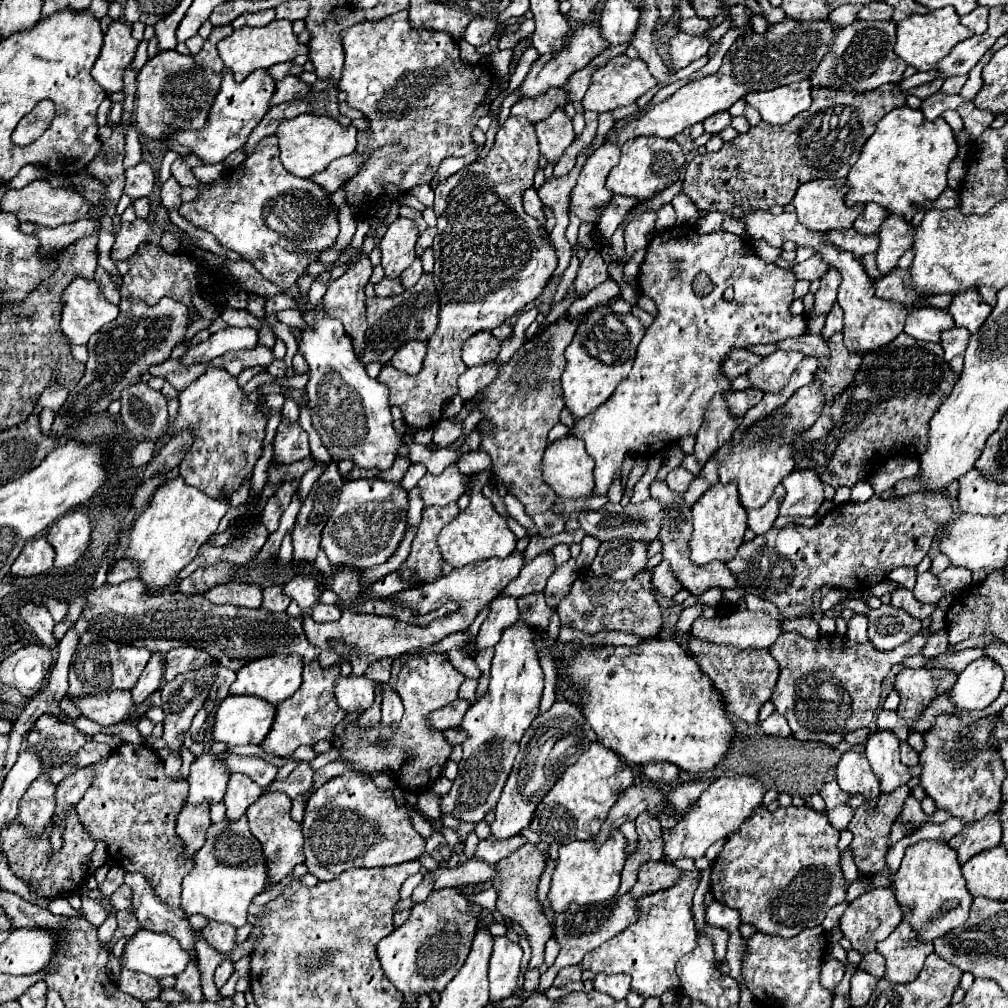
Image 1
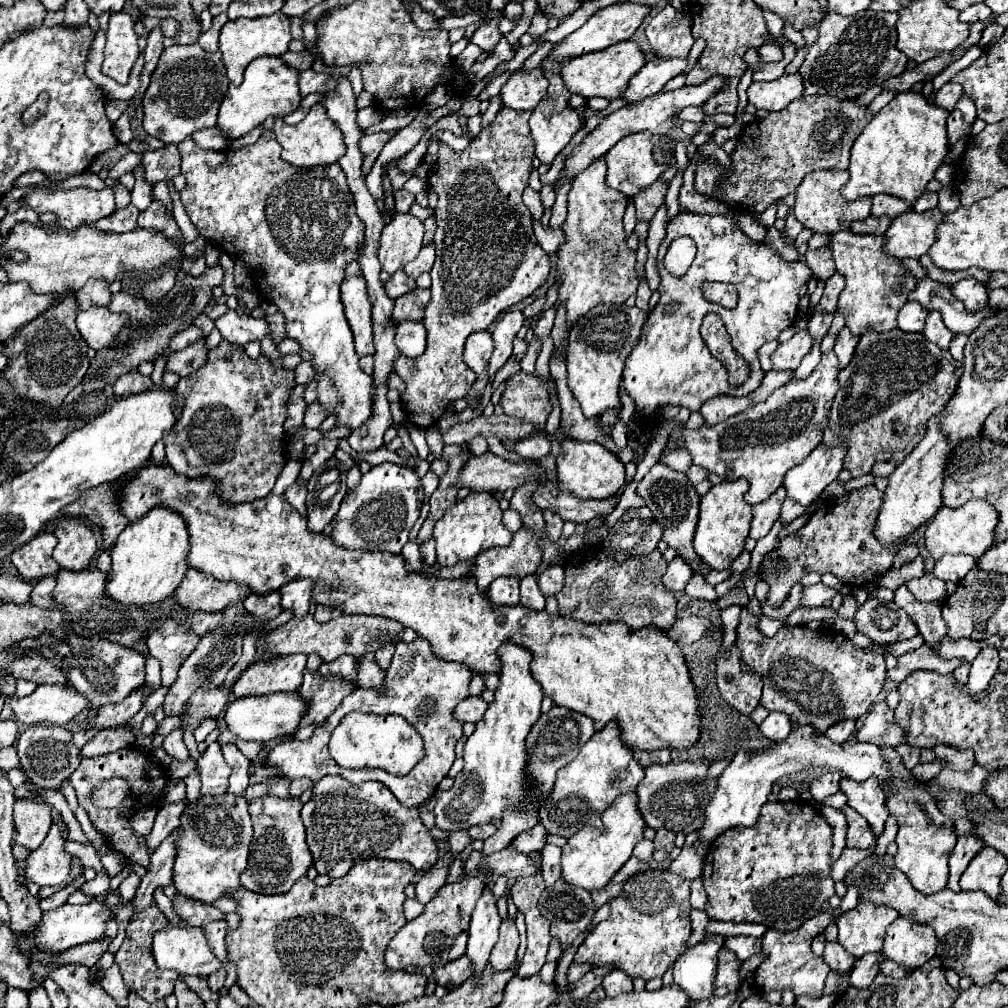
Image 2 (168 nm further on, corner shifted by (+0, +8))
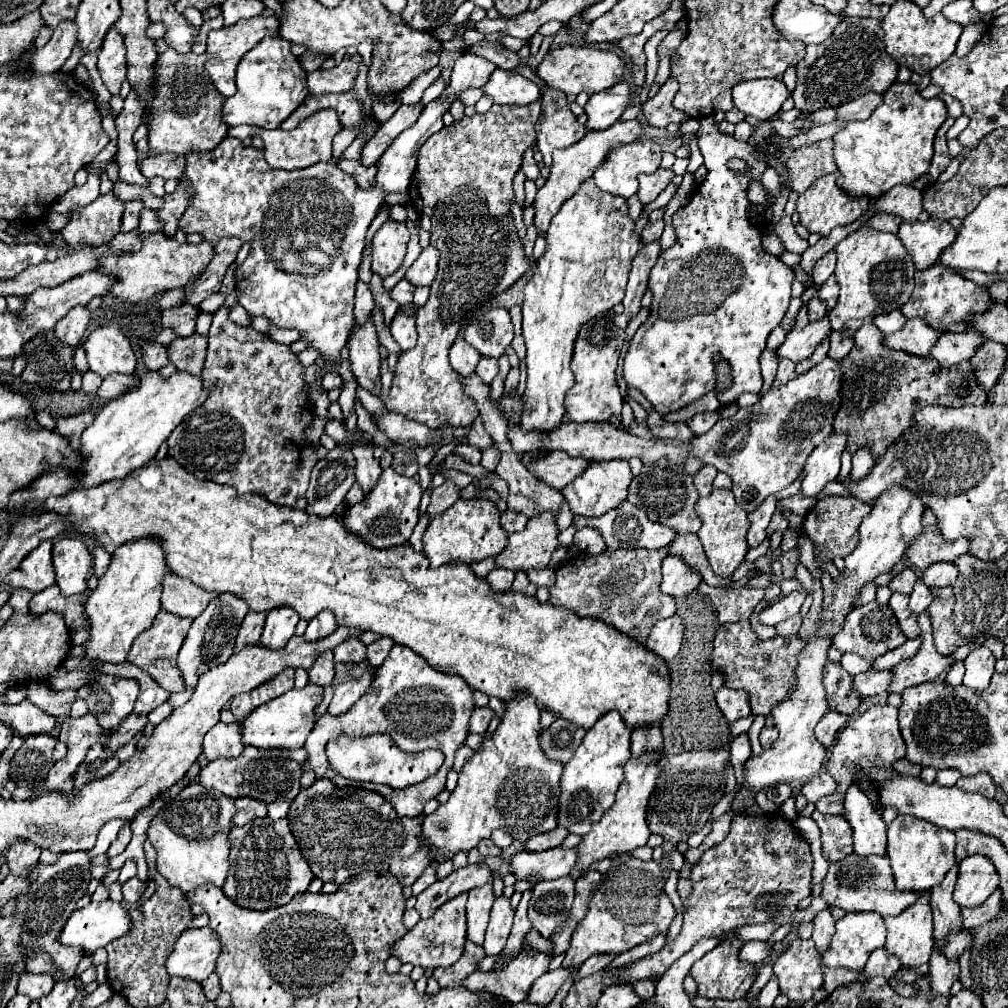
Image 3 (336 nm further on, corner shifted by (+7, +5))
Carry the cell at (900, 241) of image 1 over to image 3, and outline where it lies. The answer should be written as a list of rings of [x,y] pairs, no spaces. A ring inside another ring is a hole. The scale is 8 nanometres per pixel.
[[[927,219],[925,223],[919,221],[903,223],[897,235],[903,241],[905,249],[913,255],[915,267],[927,269],[935,265],[941,251],[955,241],[957,229],[953,229],[945,221]]]

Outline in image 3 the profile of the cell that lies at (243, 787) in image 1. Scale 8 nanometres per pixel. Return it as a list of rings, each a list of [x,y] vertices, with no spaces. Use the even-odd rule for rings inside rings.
[[[217,723],[207,735],[203,743],[203,753],[209,759],[219,757],[237,757],[241,755],[245,743],[241,739],[241,723]]]

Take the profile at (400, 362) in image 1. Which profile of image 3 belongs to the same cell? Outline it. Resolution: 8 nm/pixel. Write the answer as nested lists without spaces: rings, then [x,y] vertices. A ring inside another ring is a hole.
[[[397,313],[391,327],[391,335],[401,345],[401,351],[409,351],[417,343],[417,331],[415,331],[415,317]]]

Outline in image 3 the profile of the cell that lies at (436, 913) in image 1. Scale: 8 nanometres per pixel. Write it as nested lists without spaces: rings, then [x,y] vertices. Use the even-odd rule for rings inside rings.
[[[461,893],[459,897],[441,905],[441,909],[437,909],[433,917],[429,917],[425,921],[419,921],[411,931],[407,931],[405,937],[401,937],[395,943],[393,955],[401,963],[411,963],[413,967],[415,965],[419,965],[423,969],[449,967],[453,961],[457,961],[461,957],[463,947],[465,947],[465,935],[467,935],[465,903],[467,903],[467,893]]]

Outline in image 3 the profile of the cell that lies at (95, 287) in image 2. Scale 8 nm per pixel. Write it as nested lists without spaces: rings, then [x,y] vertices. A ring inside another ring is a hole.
[[[83,305],[73,307],[73,309],[65,315],[65,319],[61,319],[61,321],[57,323],[57,327],[55,327],[55,337],[57,337],[61,343],[77,349],[77,347],[81,345],[81,339],[83,339],[83,333],[85,333],[87,325],[89,325],[89,315],[91,315],[89,309],[83,307]]]

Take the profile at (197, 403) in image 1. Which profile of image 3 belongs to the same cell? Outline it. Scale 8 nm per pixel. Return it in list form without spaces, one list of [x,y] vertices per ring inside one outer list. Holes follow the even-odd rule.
[[[225,307],[215,311],[209,331],[203,379],[205,383],[213,381],[211,395],[181,423],[181,427],[171,433],[167,439],[169,455],[173,455],[173,459],[197,479],[231,485],[239,495],[259,493],[275,505],[305,509],[305,491],[309,487],[311,469],[319,461],[317,449],[321,447],[319,441],[311,443],[305,435],[305,429],[313,421],[313,407],[303,393],[305,367],[299,363],[297,353],[293,353],[289,345],[267,339],[253,327],[239,327],[231,323],[227,315],[229,311]]]

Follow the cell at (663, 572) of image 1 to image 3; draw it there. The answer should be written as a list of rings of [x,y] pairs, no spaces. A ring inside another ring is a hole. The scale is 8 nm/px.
[[[669,555],[663,561],[663,581],[661,581],[661,591],[671,597],[681,597],[697,589],[701,583],[701,575],[689,567],[679,555]]]

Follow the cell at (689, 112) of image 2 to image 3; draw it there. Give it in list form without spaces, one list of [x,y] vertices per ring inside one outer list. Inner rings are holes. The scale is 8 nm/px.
[[[669,79],[659,89],[659,93],[641,107],[641,113],[643,113],[643,119],[645,119],[647,125],[651,125],[651,127],[667,127],[669,123],[683,123],[683,121],[689,119],[683,111],[677,111],[671,105],[671,100],[674,99],[674,94],[678,89],[678,83],[675,83],[673,79]]]

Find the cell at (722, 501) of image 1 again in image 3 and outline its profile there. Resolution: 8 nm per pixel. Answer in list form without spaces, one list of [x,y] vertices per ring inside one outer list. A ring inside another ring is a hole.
[[[715,489],[711,495],[701,497],[697,501],[695,509],[703,521],[703,527],[697,531],[697,535],[699,535],[699,541],[703,545],[703,551],[707,555],[707,561],[709,561],[713,573],[719,577],[731,577],[733,571],[745,561],[745,555],[749,551],[747,513],[735,503],[731,489]]]

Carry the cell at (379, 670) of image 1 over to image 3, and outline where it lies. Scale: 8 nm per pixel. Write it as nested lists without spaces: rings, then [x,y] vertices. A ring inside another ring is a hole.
[[[381,637],[381,639],[373,641],[371,645],[367,645],[367,661],[373,667],[379,667],[385,661],[385,657],[389,655],[391,647],[393,647],[393,639],[389,639],[389,637]]]

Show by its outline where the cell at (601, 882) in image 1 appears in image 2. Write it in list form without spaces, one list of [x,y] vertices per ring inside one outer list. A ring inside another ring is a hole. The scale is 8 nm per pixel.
[[[636,794],[618,796],[612,806],[606,808],[602,814],[604,828],[596,830],[592,826],[580,828],[574,836],[568,838],[566,846],[562,848],[562,880],[568,886],[584,888],[588,892],[604,888],[610,878],[624,866],[624,862],[632,856],[634,846],[642,840],[644,820],[636,808]]]

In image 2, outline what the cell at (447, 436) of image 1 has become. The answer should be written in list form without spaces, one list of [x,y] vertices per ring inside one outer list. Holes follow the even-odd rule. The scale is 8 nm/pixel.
[[[486,330],[472,332],[472,336],[468,336],[464,346],[464,362],[476,372],[477,379],[468,392],[466,398],[468,405],[473,405],[484,393],[488,383],[485,369],[490,354],[492,354],[492,334]]]

